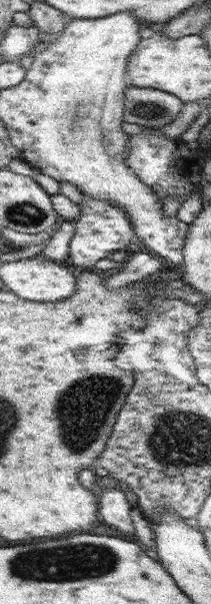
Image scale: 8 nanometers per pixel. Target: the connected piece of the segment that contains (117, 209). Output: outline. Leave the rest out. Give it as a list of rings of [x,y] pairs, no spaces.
[[[82,193],[80,209],[81,212],[75,219],[75,235],[69,245],[68,264],[71,266],[93,269],[99,259],[106,258],[110,252],[127,250],[128,245],[135,240],[133,222],[121,206]]]

